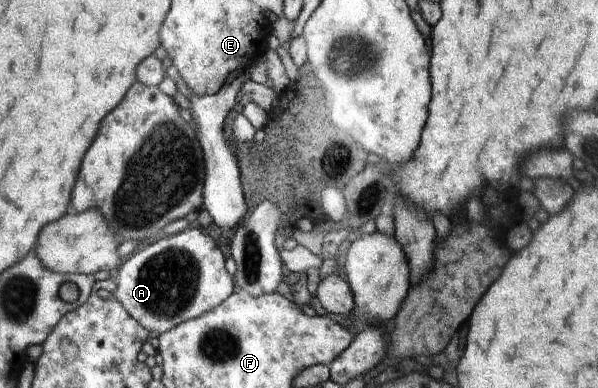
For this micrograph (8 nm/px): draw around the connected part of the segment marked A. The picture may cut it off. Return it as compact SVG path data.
M186 228L171 236L164 235L160 240L150 242L141 251L123 259L116 273L114 297L144 329L161 334L186 320L217 308L233 294L233 277L226 271L224 263L222 251L210 236L204 235L198 229Z

